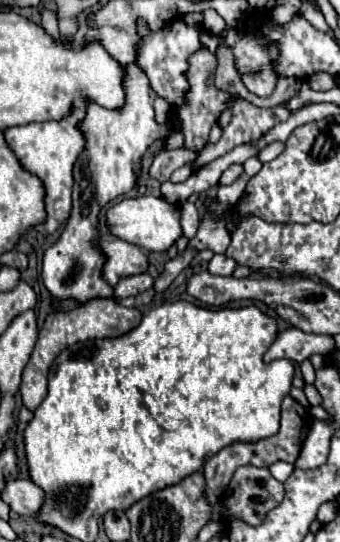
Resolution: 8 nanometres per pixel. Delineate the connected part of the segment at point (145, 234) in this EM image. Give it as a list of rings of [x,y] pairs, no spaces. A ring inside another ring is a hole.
[[[142,195],[142,197],[132,197],[132,199],[122,199],[120,203],[112,205],[106,211],[106,225],[108,231],[132,245],[138,245],[146,251],[168,251],[170,245],[182,235],[180,227],[180,207],[168,203],[162,197],[152,197],[152,195]]]

